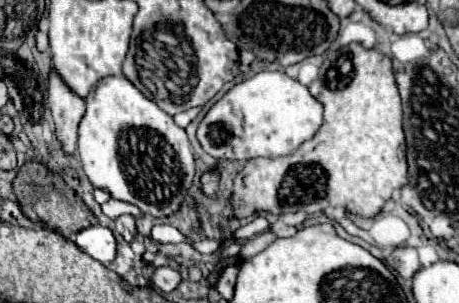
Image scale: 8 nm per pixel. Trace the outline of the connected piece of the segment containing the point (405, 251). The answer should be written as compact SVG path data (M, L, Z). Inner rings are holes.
M401 246L395 248L389 256L387 256L387 266L393 268L395 272L399 272L405 280L413 278L413 274L421 268L421 262L417 258L417 250L411 246Z

